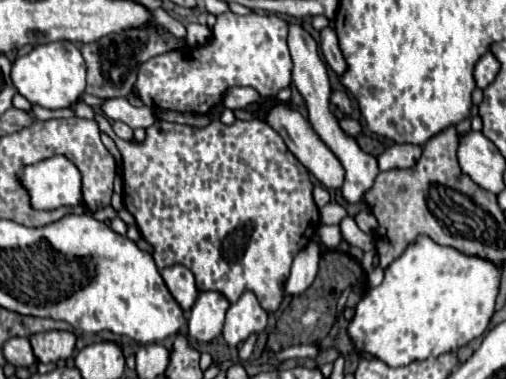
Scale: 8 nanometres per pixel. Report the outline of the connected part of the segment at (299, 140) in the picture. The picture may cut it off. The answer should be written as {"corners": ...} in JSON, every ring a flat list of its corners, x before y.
{"corners":[[277,103,277,105,271,105,269,107,269,113,267,113,267,123,283,137,283,141,287,143,289,151,309,169,311,175,315,175,317,181,321,181,321,185,325,189,341,189,343,185,343,179,345,179,345,171,339,163,339,159,329,151,329,147,317,137,317,133,313,131,311,123,297,111,293,111,289,105,283,105,283,103]]}

